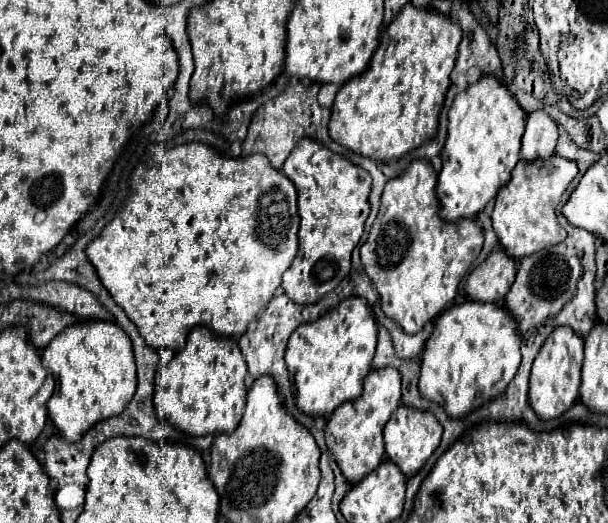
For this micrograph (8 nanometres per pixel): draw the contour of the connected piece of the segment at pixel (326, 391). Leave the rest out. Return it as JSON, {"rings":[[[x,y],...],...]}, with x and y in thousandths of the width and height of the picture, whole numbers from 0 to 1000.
{"rings":[[[574,568],[515,618],[498,618],[472,652],[469,694],[485,736],[485,767],[495,790],[541,797],[564,767],[590,759],[597,725],[610,709],[620,660],[620,618],[597,568]]]}

